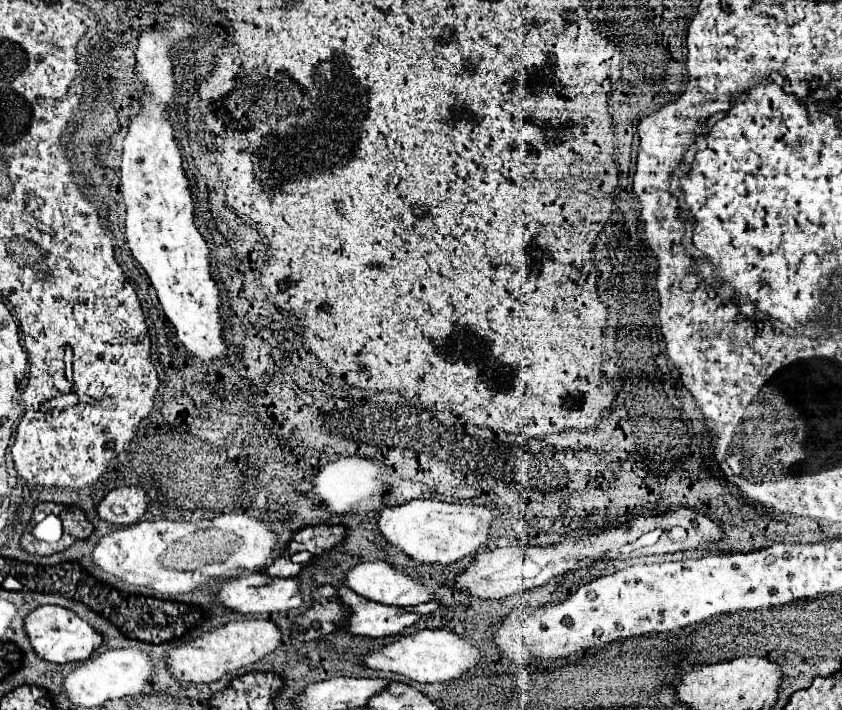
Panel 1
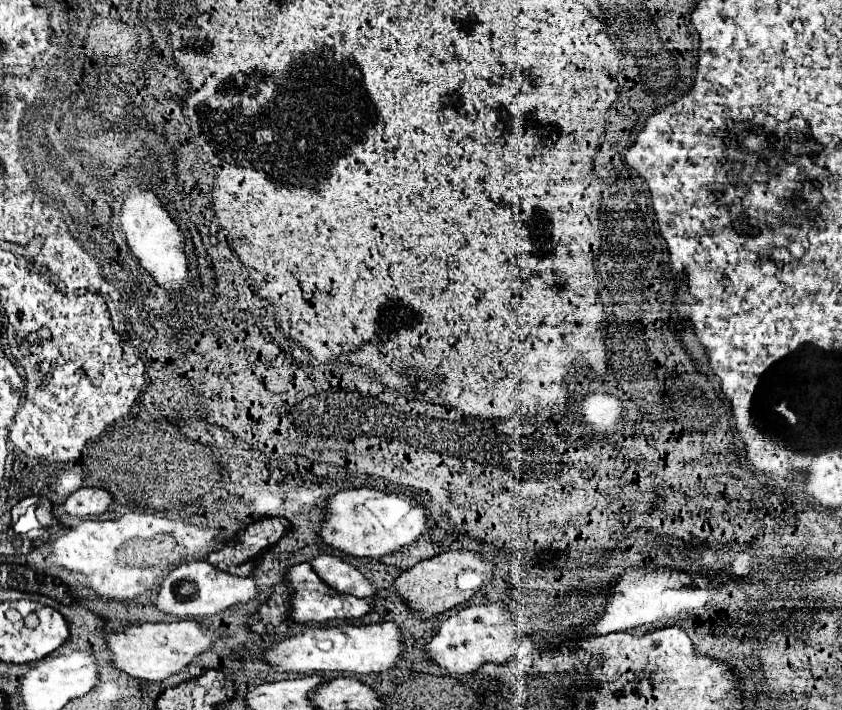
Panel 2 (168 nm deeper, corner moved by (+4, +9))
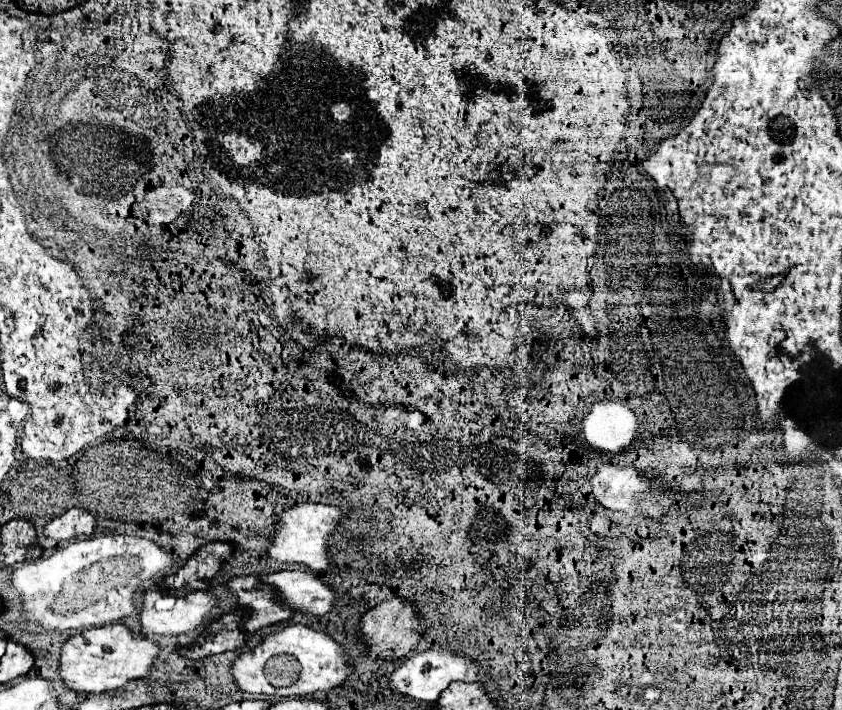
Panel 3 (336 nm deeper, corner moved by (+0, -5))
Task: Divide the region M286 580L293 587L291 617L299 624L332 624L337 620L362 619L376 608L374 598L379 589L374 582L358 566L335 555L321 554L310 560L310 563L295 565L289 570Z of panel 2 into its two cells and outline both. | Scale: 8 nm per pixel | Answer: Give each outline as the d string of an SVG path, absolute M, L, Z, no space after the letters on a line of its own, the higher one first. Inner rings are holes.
M321 554L310 560L310 564L322 581L326 581L330 588L339 593L348 593L359 598L375 598L379 593L374 582L358 566L341 557Z
M301 563L292 567L287 575L293 587L291 595L291 617L299 624L317 623L332 624L333 621L345 621L346 619L362 619L369 615L376 608L374 598L359 598L348 593L339 593L336 589L330 588L326 581L322 581L319 574L313 570L310 563Z

